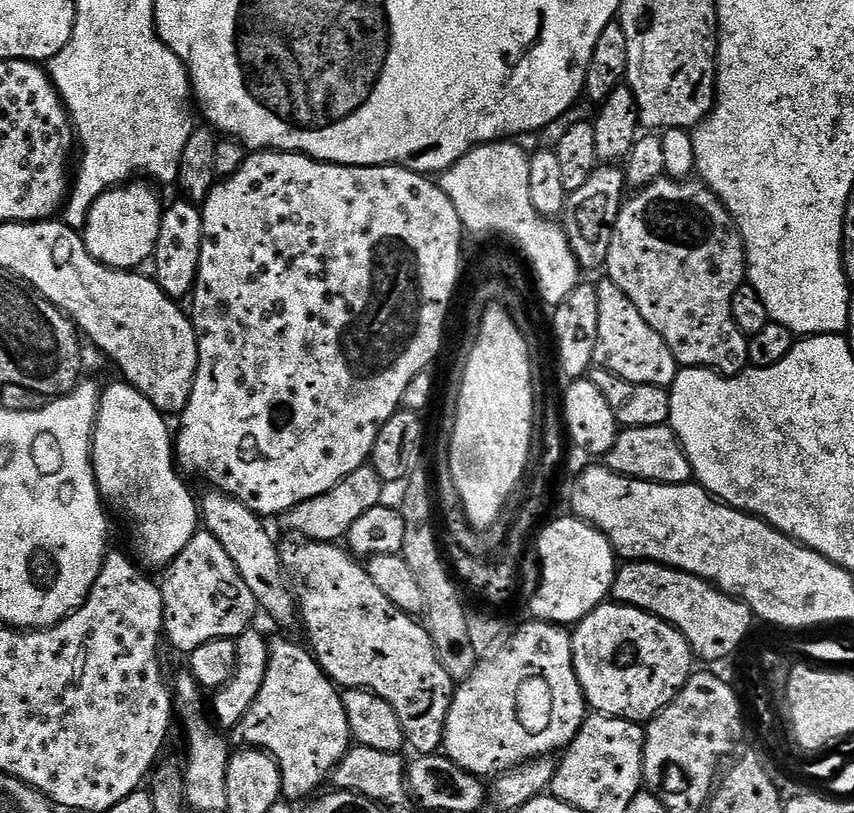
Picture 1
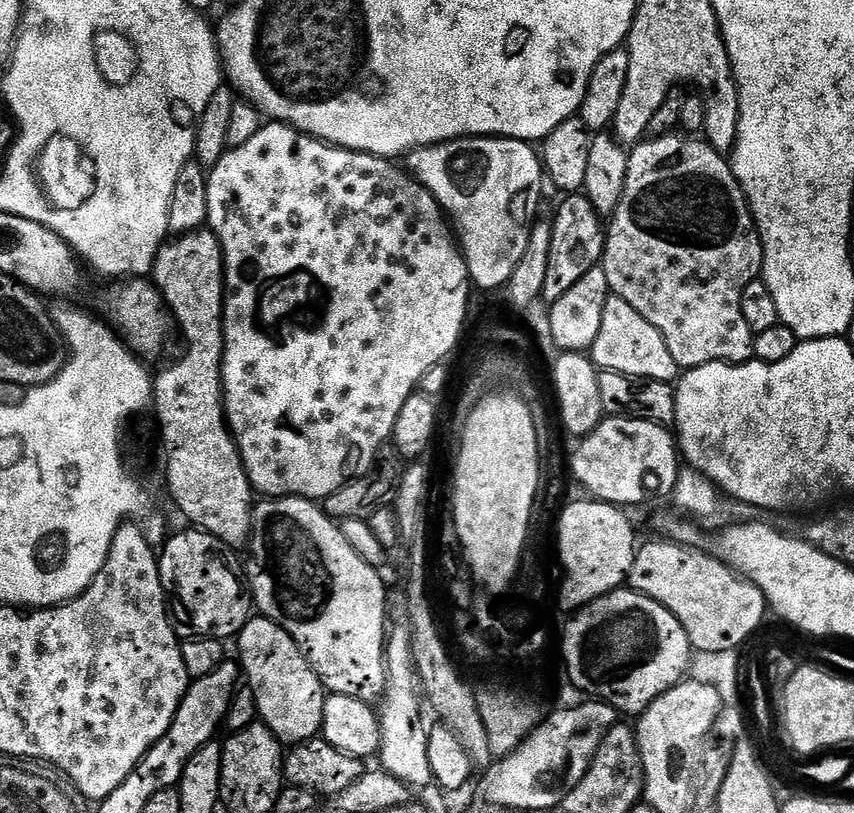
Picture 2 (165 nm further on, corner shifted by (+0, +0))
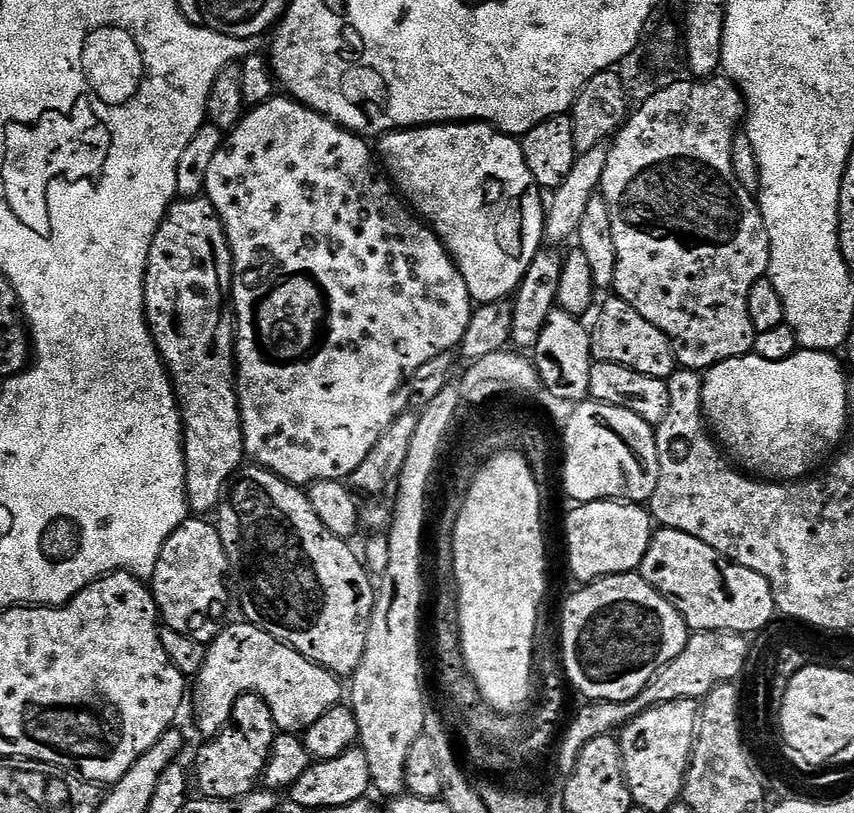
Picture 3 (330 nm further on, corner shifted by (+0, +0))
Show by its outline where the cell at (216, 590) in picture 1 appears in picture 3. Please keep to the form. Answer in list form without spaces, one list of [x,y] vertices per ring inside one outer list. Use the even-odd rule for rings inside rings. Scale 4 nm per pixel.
[[[189,518],[183,520],[166,538],[162,546],[162,554],[158,554],[158,562],[154,566],[154,574],[150,581],[152,597],[156,599],[156,611],[164,628],[178,630],[178,634],[186,634],[195,640],[211,642],[216,639],[220,629],[225,627],[226,619],[224,615],[228,612],[228,607],[233,607],[234,596],[230,591],[230,573],[228,570],[228,559],[226,550],[222,546],[220,532],[216,529],[215,523],[208,524],[204,518]]]

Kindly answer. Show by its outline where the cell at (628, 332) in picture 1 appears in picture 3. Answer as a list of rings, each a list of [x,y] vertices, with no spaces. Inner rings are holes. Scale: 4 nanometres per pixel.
[[[611,298],[595,313],[596,325],[591,325],[593,361],[614,362],[618,366],[626,366],[630,370],[638,370],[638,374],[650,374],[659,380],[667,380],[677,371],[676,355],[672,353],[672,344],[658,330],[658,326],[650,326],[638,310],[634,310],[626,301]]]

